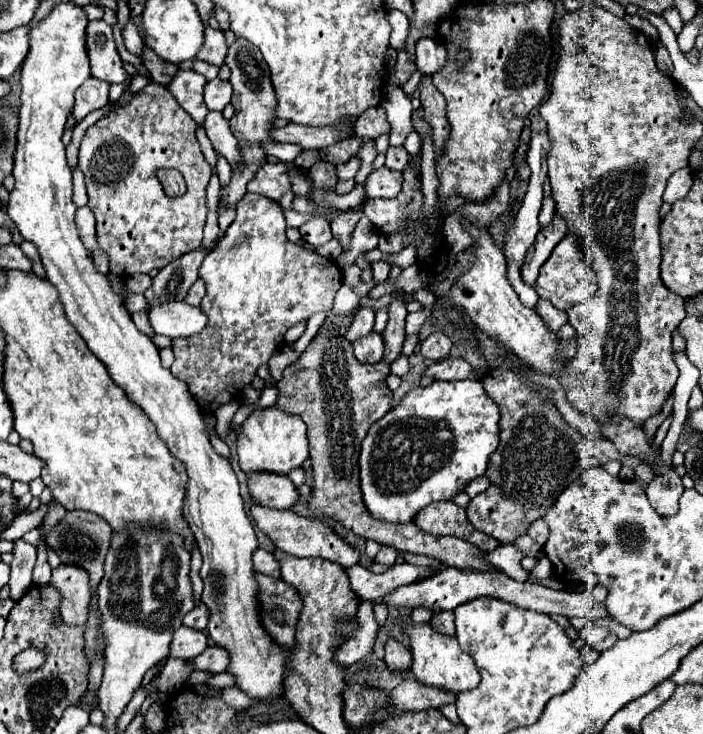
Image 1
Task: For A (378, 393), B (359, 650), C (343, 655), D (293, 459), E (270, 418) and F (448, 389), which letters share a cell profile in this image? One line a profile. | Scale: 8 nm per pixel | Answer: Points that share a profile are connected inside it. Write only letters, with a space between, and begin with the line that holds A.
A
B C
D E
F

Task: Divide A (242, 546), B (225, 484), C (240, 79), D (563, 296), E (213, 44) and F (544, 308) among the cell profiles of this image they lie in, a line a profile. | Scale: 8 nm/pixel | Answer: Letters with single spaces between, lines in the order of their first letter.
A B
C
D
E
F

